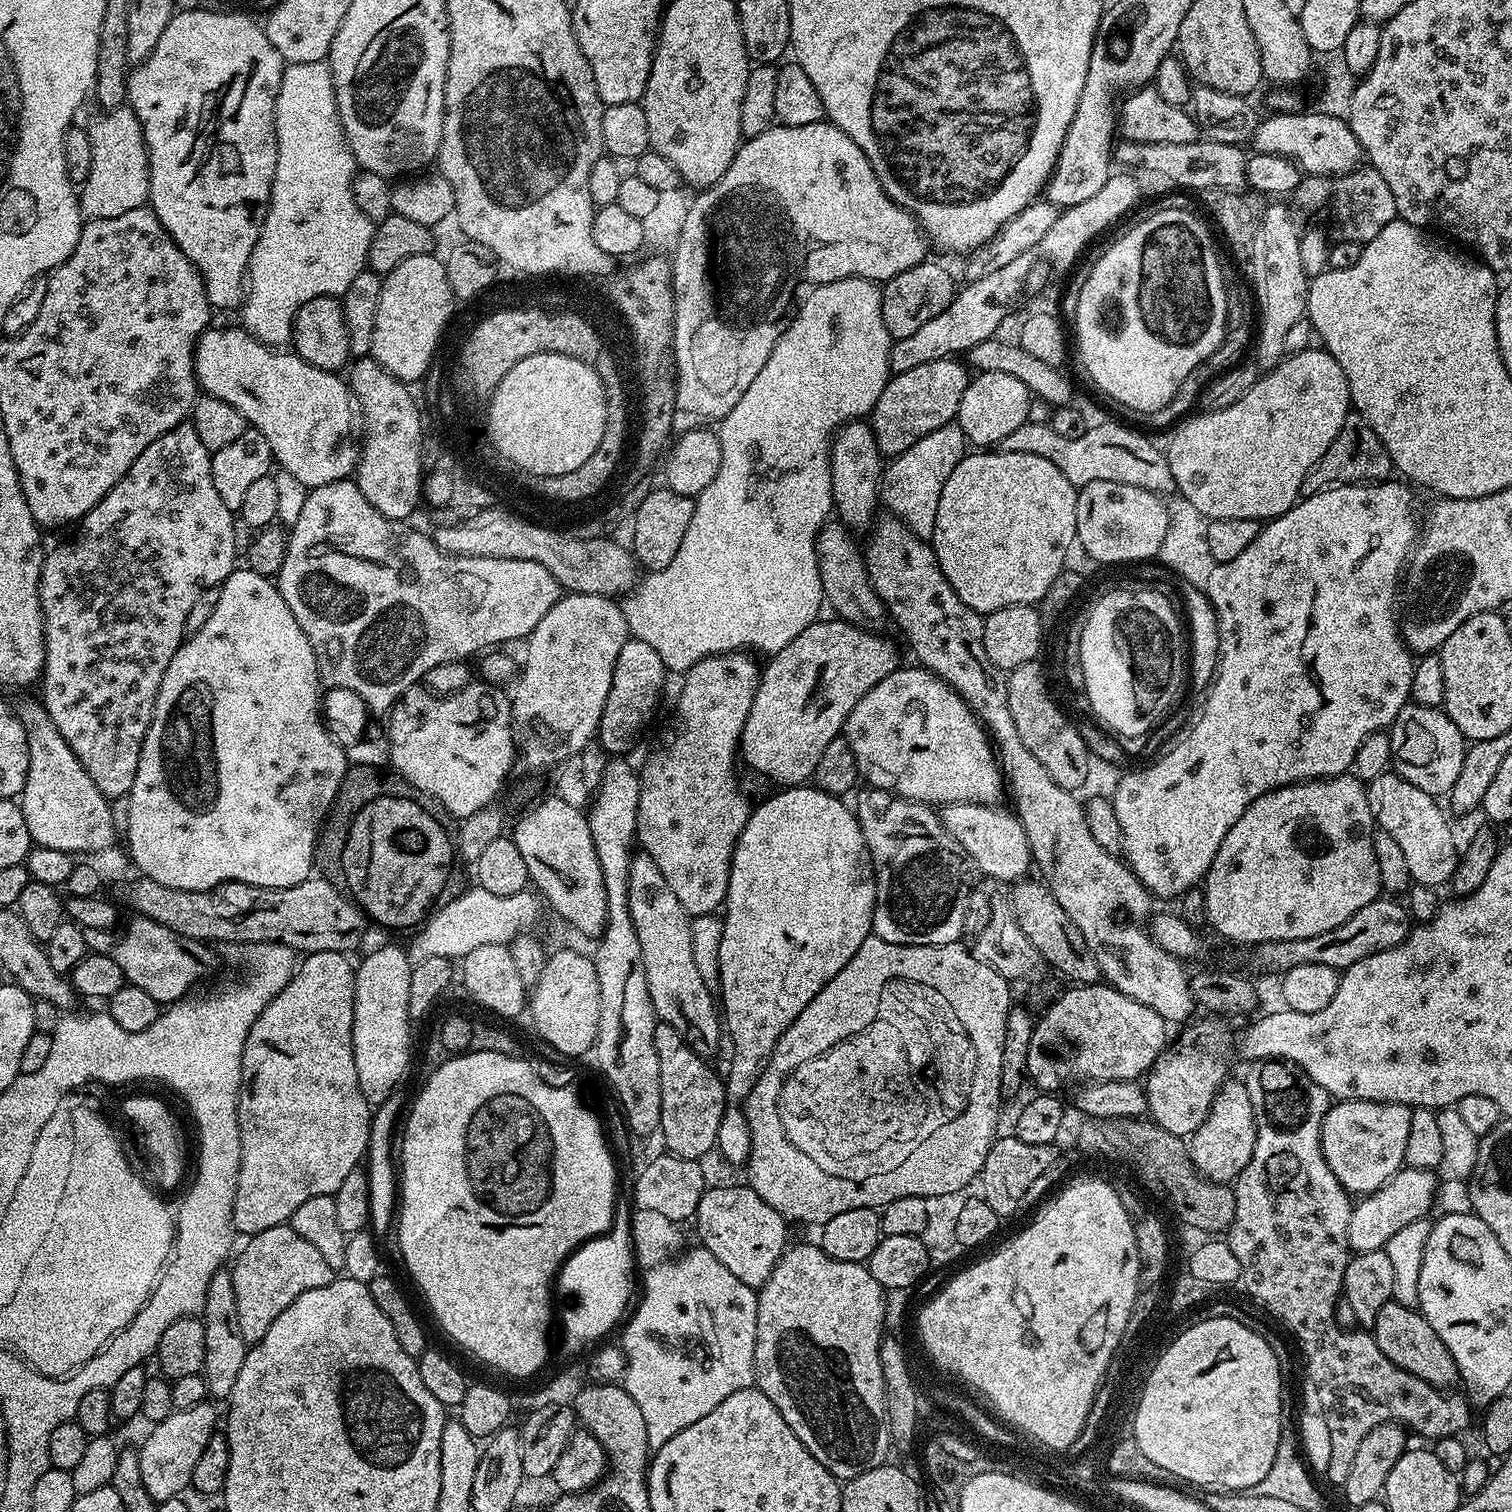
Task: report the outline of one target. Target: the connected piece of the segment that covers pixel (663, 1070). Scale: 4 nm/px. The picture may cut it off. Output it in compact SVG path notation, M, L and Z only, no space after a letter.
M663 1022L657 1023L654 1030L654 1050L658 1054L660 1067L660 1081L662 1082L662 1114L660 1115L659 1135L664 1135L664 1144L671 1155L687 1160L700 1160L709 1151L715 1149L718 1138L718 1122L722 1122L726 1107L726 1093L724 1080L716 1077L705 1057L698 1055L693 1048L685 1042L682 1033L674 1030L674 1026Z

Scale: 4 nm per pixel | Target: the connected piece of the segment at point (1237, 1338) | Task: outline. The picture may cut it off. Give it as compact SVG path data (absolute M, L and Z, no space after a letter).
M1216 1317L1200 1318L1200 1321L1189 1323L1192 1332L1180 1336L1176 1344L1172 1344L1168 1356L1160 1360L1160 1368L1152 1375L1152 1384L1144 1392L1144 1404L1138 1406L1138 1418L1136 1427L1132 1430L1132 1436L1136 1438L1138 1447L1149 1465L1157 1464L1164 1472L1176 1472L1182 1480L1190 1480L1194 1484L1212 1484L1216 1490L1250 1490L1266 1474L1270 1474L1270 1466L1276 1462L1276 1446L1280 1442L1280 1410L1282 1398L1280 1398L1280 1375L1282 1369L1279 1366L1278 1358L1274 1356L1267 1339L1261 1337L1243 1319Z

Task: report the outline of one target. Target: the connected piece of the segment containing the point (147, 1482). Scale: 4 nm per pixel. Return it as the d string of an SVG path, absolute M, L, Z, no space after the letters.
M205 1402L198 1406L190 1406L186 1410L173 1410L164 1420L155 1421L151 1425L152 1433L144 1440L144 1445L139 1445L138 1467L142 1470L142 1486L146 1486L150 1498L155 1500L174 1500L181 1494L189 1491L194 1474L194 1465L198 1462L202 1450L206 1450L206 1442L217 1431L216 1428L216 1408L217 1405L212 1402Z

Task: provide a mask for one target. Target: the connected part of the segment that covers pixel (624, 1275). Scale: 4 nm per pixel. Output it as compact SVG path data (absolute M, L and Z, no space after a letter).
M613 1224L604 1235L587 1240L565 1260L558 1273L558 1292L564 1295L563 1329L572 1336L593 1336L599 1341L596 1332L607 1337L611 1328L625 1319L628 1300L634 1296L628 1288L628 1260L632 1256L633 1241L624 1240L624 1224Z

